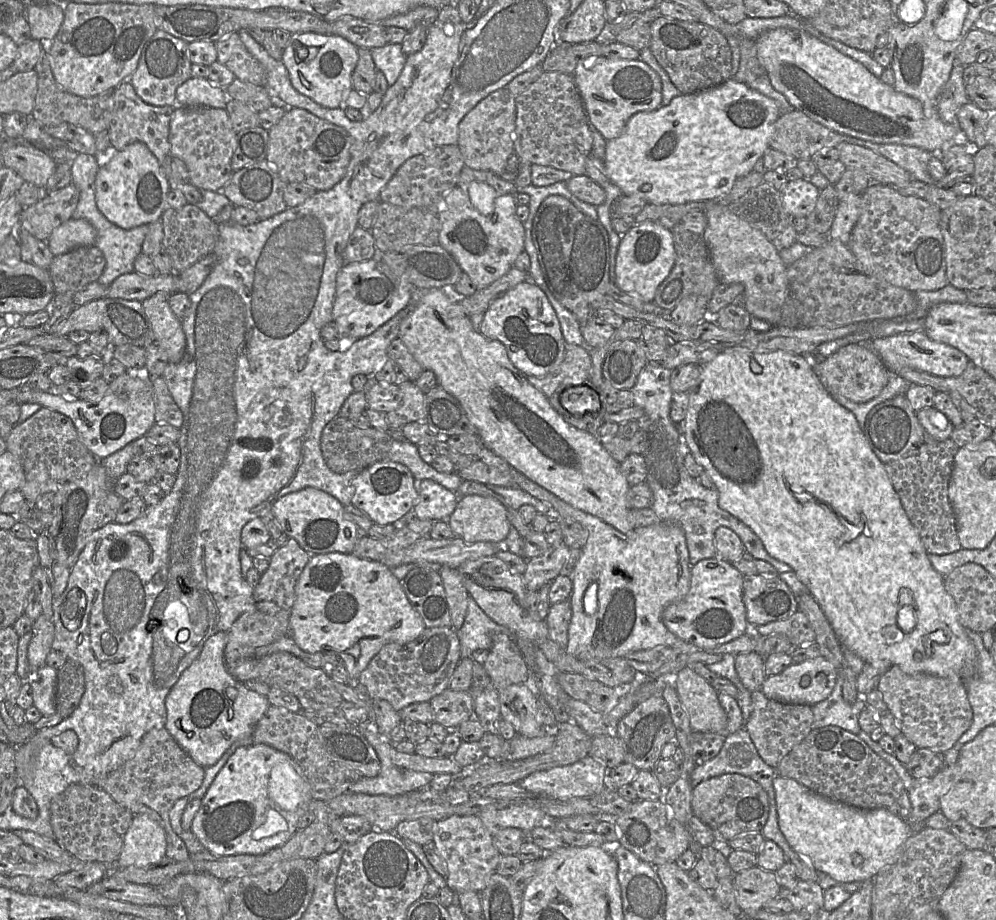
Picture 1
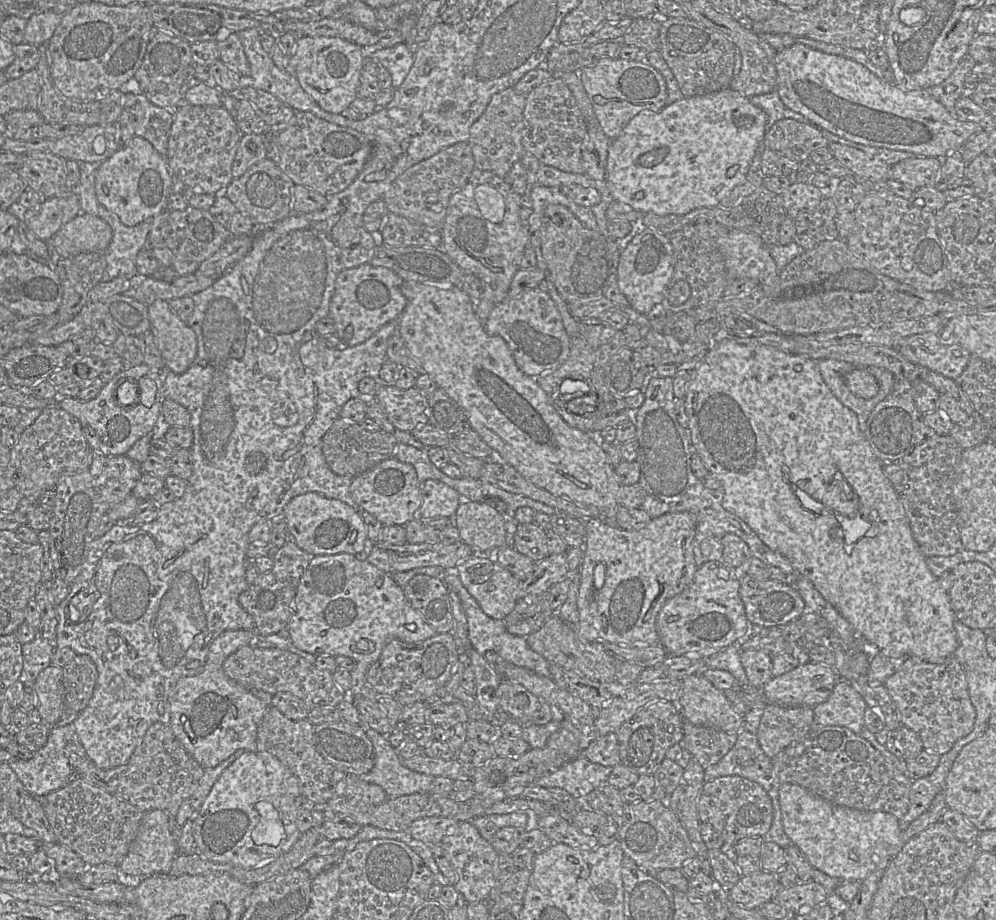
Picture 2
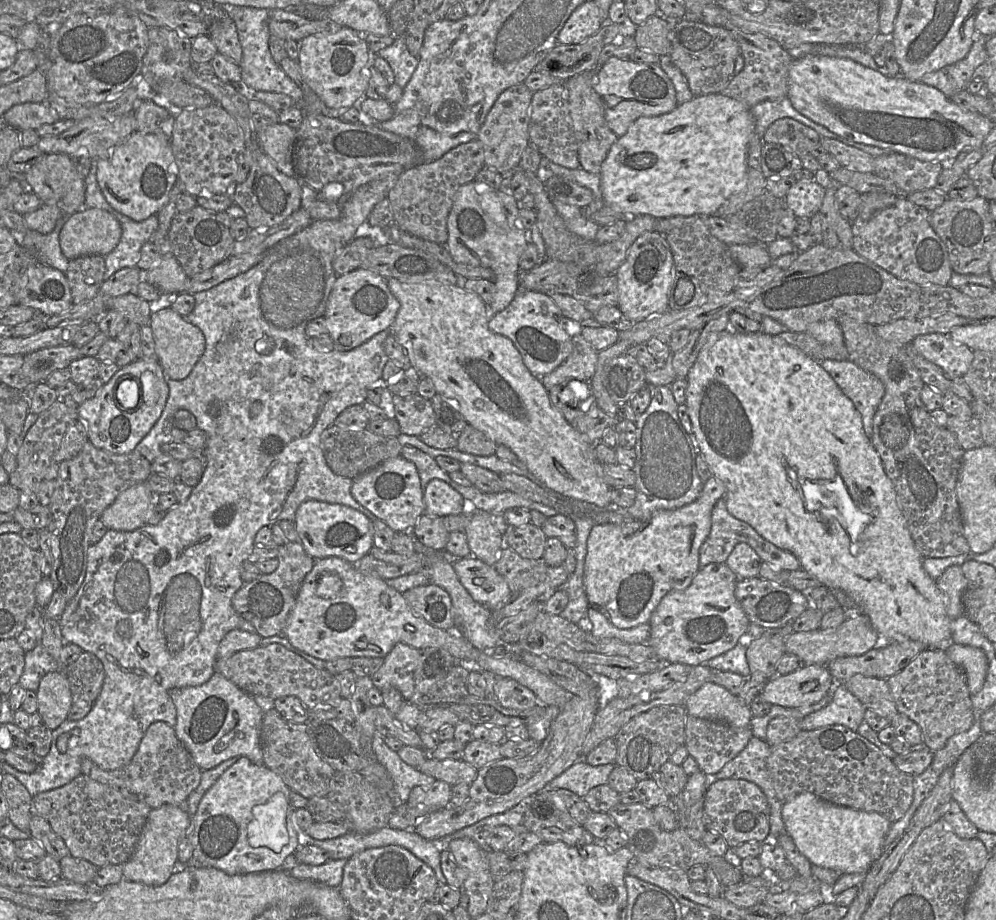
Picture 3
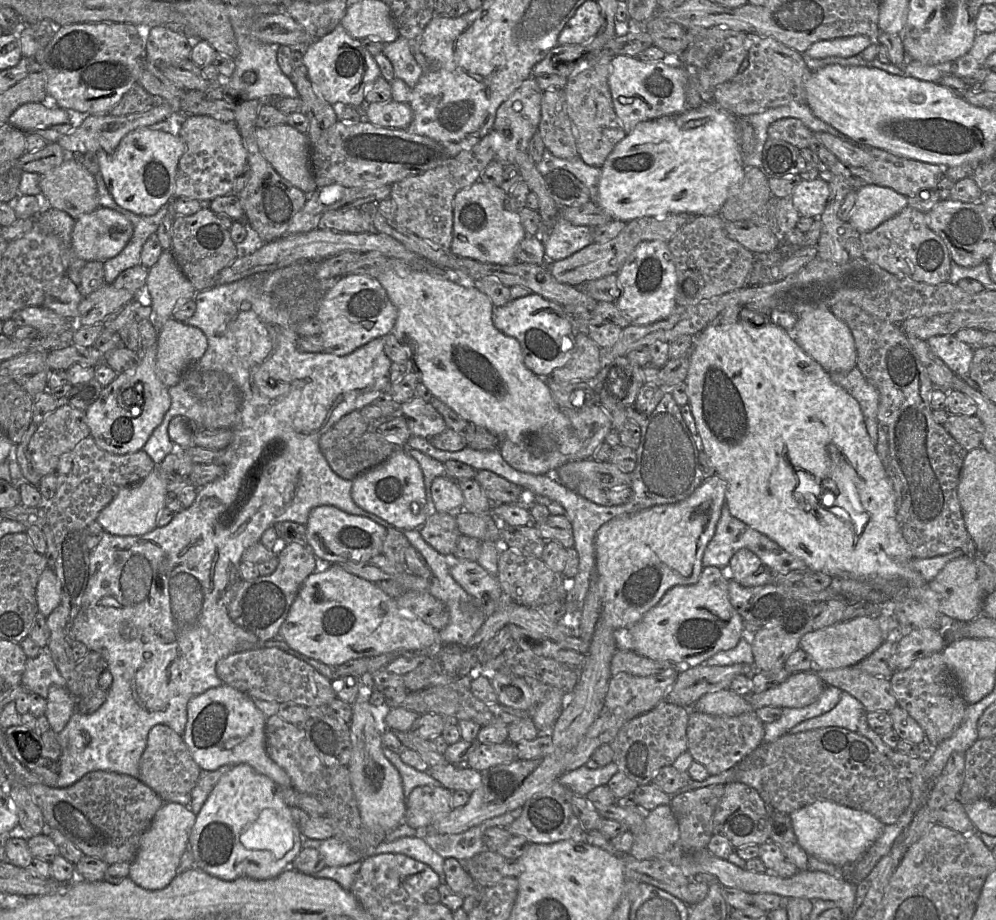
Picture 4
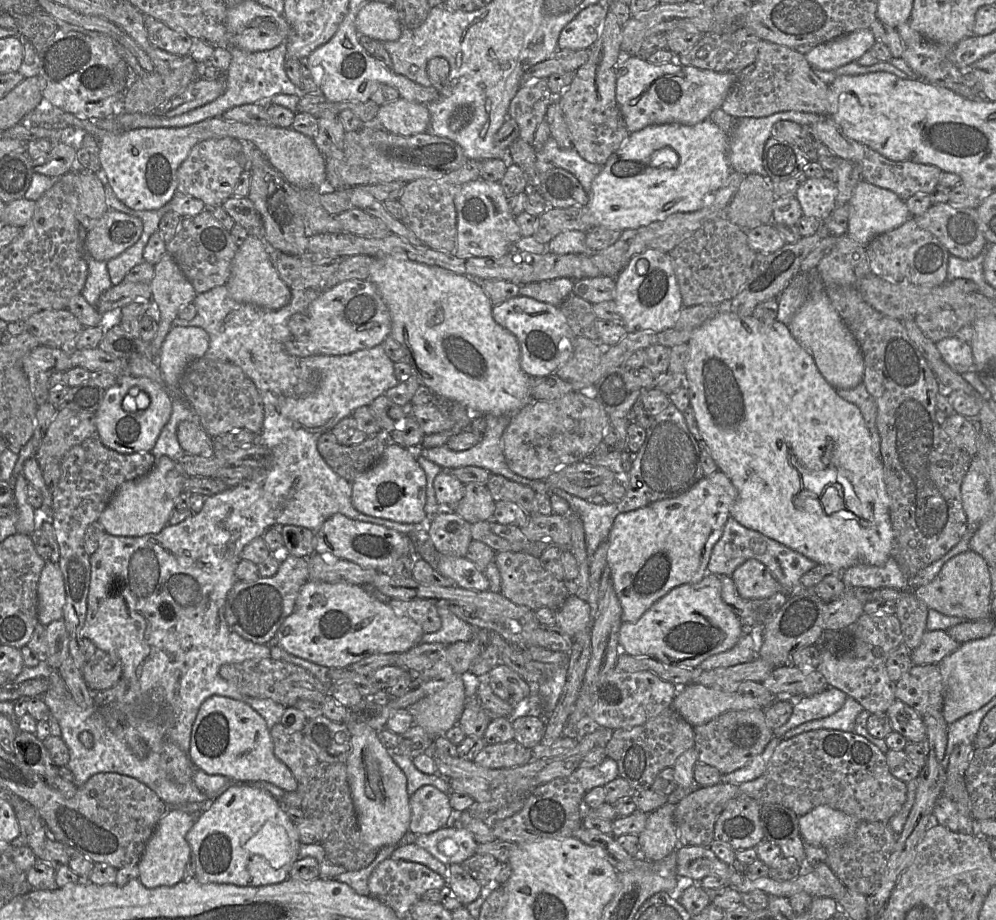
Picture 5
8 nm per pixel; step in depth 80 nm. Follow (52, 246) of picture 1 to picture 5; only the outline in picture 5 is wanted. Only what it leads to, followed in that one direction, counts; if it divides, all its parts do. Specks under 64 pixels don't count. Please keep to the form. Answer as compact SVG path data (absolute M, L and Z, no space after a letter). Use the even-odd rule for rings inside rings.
M108 210L89 230L84 229L80 224L80 241L85 254L95 260L108 262L134 245L142 232L143 223L139 218L116 210Z

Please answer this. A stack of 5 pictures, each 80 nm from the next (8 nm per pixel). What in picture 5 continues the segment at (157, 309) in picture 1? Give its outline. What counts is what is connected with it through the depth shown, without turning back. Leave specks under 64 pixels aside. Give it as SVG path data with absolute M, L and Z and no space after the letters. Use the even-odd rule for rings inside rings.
M172 326L161 346L157 363L165 387L177 389L186 366L205 355L209 348L208 333L197 326Z

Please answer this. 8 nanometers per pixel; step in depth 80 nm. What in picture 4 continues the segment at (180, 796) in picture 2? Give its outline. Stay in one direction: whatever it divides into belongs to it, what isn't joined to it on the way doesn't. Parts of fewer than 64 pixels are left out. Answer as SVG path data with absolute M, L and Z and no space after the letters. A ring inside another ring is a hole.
M157 724L150 730L147 746L140 759L139 780L154 790L164 801L181 794L190 794L197 781L201 768L194 761L181 735L164 724Z

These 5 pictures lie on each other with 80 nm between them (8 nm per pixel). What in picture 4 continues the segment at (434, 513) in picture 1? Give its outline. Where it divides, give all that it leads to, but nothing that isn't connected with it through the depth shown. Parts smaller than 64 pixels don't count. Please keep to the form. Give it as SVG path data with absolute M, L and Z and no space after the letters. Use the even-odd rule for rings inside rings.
M436 477L431 485L432 499L438 513L457 514L463 511L464 496L458 483L447 477Z

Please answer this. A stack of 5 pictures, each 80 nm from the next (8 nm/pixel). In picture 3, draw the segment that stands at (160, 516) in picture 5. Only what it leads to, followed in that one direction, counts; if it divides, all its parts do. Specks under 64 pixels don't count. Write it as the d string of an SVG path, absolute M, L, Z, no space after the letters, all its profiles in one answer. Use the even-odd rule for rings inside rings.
M145 482L138 483L121 492L114 502L108 506L100 516L100 520L108 530L133 531L148 524L157 504L157 495L153 494Z

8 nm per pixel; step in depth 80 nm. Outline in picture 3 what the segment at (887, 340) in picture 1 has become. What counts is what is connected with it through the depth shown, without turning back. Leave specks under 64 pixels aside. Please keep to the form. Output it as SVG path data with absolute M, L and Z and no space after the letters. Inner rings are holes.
M949 334L919 335L909 345L917 354L955 377L965 375L974 357L972 349L954 342Z

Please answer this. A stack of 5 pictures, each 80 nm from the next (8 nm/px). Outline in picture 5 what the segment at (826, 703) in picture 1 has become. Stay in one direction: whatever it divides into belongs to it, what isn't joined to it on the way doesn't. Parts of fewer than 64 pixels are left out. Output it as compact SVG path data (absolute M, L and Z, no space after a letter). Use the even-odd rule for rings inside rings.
M847 696L843 706L834 714L792 728L784 734L783 738L789 739L803 732L817 729L854 732L856 717L862 711L863 707L861 704L854 698Z

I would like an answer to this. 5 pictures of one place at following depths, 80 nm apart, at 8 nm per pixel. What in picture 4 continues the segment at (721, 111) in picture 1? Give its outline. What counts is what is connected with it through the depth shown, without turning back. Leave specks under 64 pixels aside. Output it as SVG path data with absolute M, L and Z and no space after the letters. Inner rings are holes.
M707 102L703 103L698 108L689 109L682 114L638 123L632 132L614 147L601 167L598 205L606 210L614 220L621 220L624 222L642 217L664 217L670 214L691 214L694 216L719 215L725 202L733 195L735 190L741 186L745 174L746 168L743 163L743 153L739 146L736 116L715 105L713 102Z

